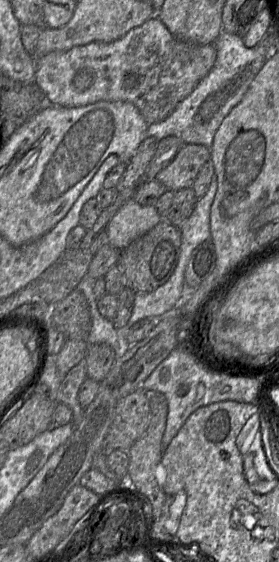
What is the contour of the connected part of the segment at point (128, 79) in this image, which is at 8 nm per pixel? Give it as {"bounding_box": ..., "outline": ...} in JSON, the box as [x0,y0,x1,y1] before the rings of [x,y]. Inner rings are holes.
{"bounding_box":[34,16,215,124],"outline":[[[154,16],[114,42],[92,42],[85,46],[73,47],[68,51],[55,51],[36,58],[34,84],[43,92],[47,103],[51,105],[73,108],[100,101],[129,102],[138,108],[148,124],[154,124],[167,118],[177,104],[193,91],[213,67],[215,60],[214,44],[197,45],[180,40],[170,33],[157,16]],[[79,69],[93,72],[94,82],[85,91],[78,91],[73,85],[73,77]]]}

